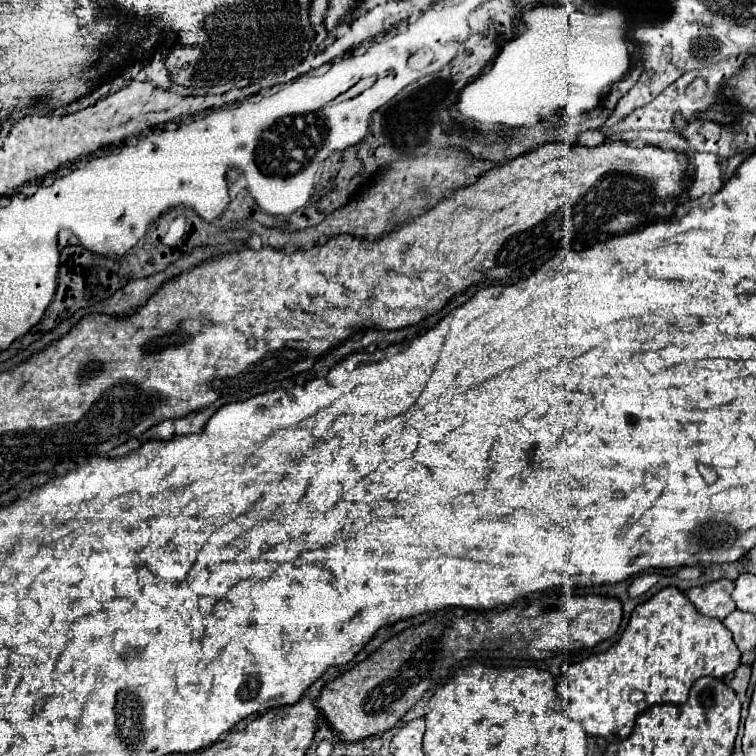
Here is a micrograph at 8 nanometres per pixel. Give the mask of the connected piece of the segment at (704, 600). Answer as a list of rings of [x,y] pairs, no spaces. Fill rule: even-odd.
[[[718,579],[700,587],[692,587],[688,591],[688,599],[690,603],[706,617],[716,617],[716,619],[724,619],[726,615],[730,615],[736,605],[730,597],[734,589],[734,583],[728,579]]]

